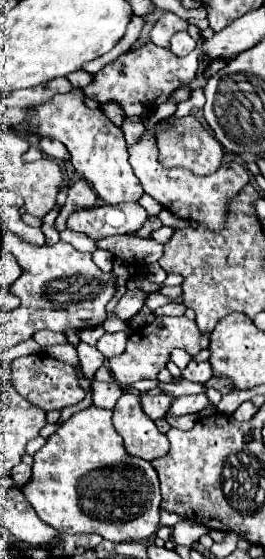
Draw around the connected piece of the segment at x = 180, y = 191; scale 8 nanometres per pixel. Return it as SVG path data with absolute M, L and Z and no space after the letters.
M155 126L147 128L143 138L129 148L129 162L137 178L141 180L143 190L175 216L187 222L197 222L213 232L221 232L227 222L229 200L235 198L243 190L243 186L249 184L249 170L235 160L225 162L217 172L207 176L197 176L185 168L163 168L158 160L159 151L155 144L155 132L157 132Z

